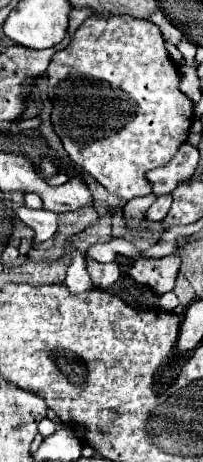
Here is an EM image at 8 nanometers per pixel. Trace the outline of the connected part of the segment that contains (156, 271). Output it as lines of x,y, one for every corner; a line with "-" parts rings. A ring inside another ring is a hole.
167,255
161,259
139,257
127,265
127,275
131,275
141,285
151,285
159,295
173,289
177,273
181,267
181,259
175,255

